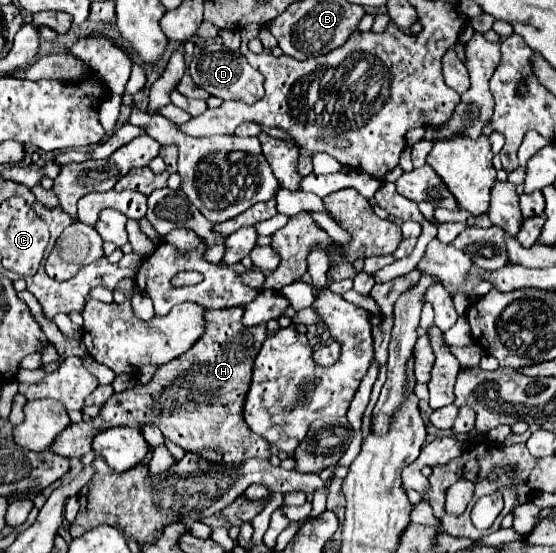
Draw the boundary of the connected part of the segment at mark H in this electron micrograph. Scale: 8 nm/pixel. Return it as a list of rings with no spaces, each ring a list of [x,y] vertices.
[[[243,308],[207,310],[205,338],[199,338],[193,344],[193,350],[187,350],[181,354],[181,358],[173,358],[173,362],[159,366],[147,384],[113,394],[93,420],[71,424],[61,438],[53,442],[51,450],[65,458],[81,458],[83,454],[91,452],[93,438],[101,430],[115,426],[143,430],[145,426],[155,426],[167,440],[185,448],[187,452],[203,456],[209,462],[241,464],[249,458],[269,460],[269,442],[253,434],[243,416],[245,398],[251,388],[253,360],[267,338],[267,328],[245,328],[241,324],[241,314]]]

